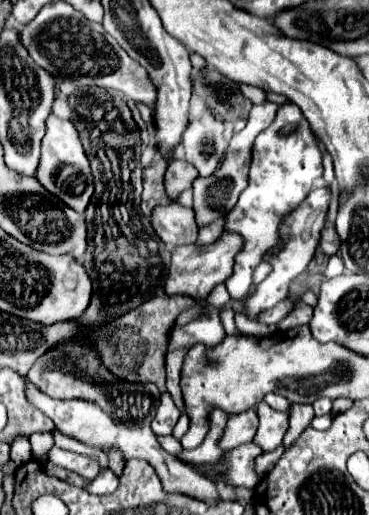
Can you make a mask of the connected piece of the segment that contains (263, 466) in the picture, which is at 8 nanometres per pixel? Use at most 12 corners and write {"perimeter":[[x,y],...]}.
{"perimeter":[[284,445],[256,457],[254,467],[262,479],[284,453]]}

